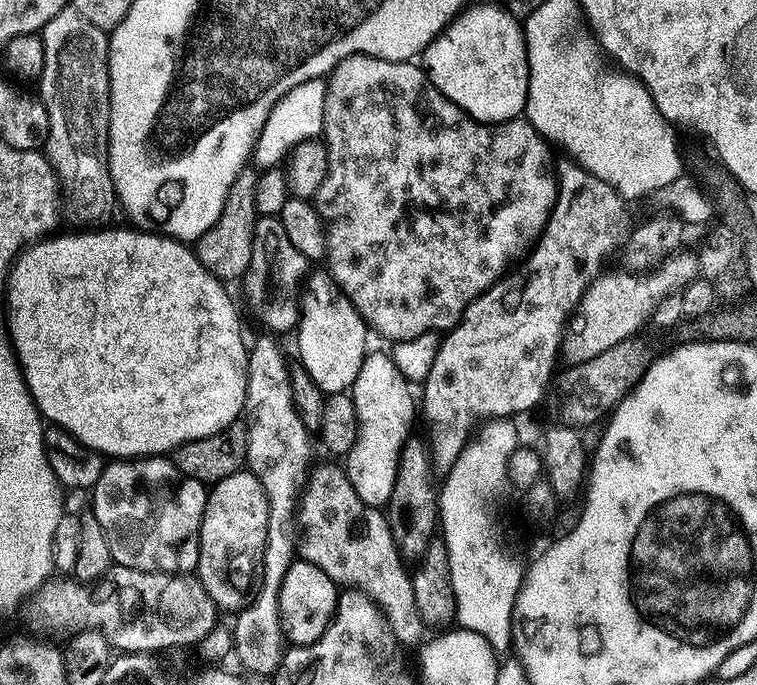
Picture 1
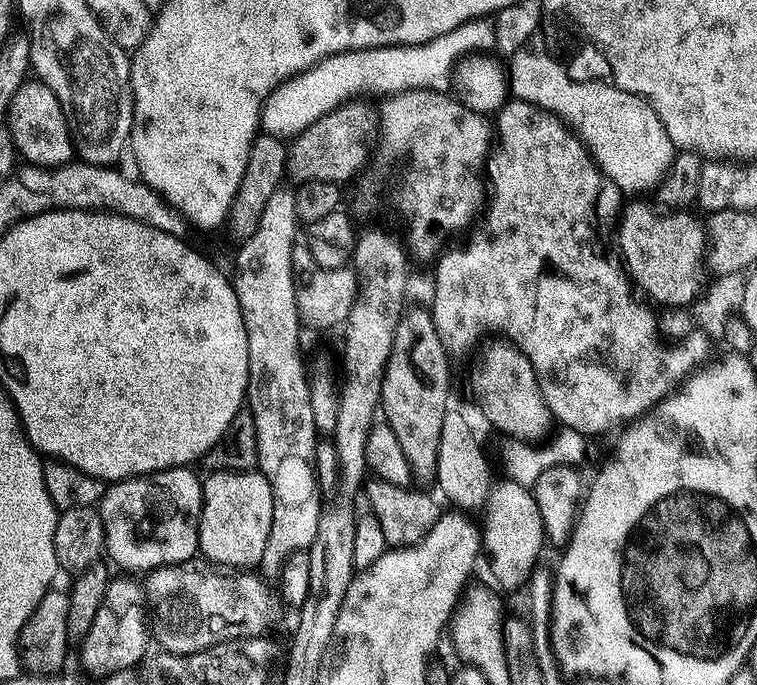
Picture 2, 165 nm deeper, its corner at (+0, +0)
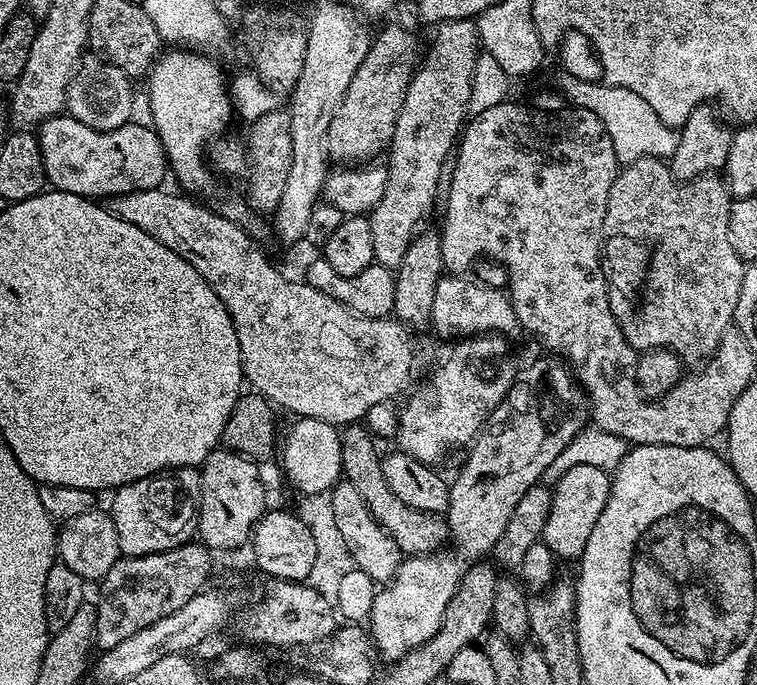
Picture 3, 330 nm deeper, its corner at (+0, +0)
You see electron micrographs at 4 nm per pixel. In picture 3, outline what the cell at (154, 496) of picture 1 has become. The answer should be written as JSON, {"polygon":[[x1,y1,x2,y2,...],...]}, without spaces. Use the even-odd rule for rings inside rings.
{"polygon":[[177,468,157,472,138,482,115,489,110,507,114,530,118,530,118,546,124,556,145,556,165,552,189,543,197,535,200,523,200,473,196,468]]}

